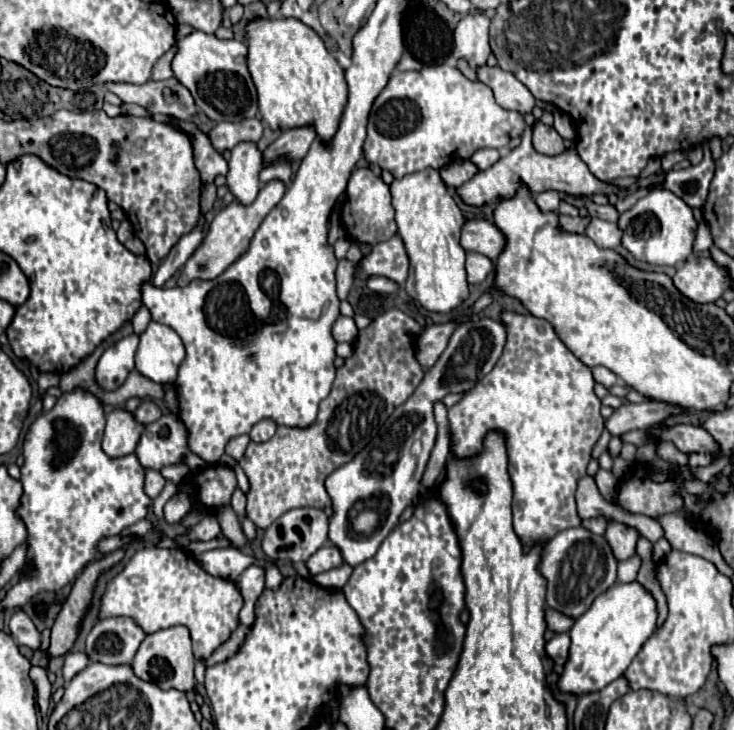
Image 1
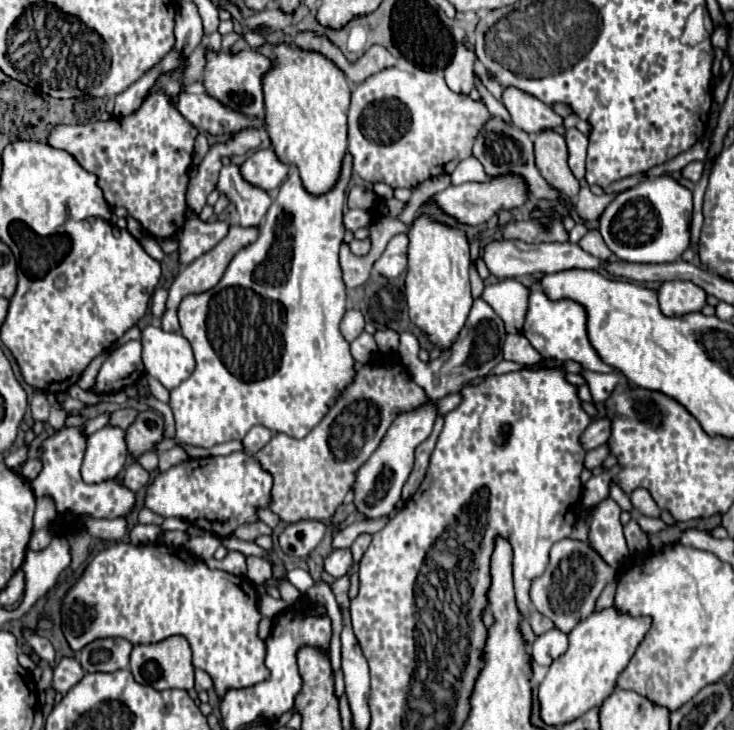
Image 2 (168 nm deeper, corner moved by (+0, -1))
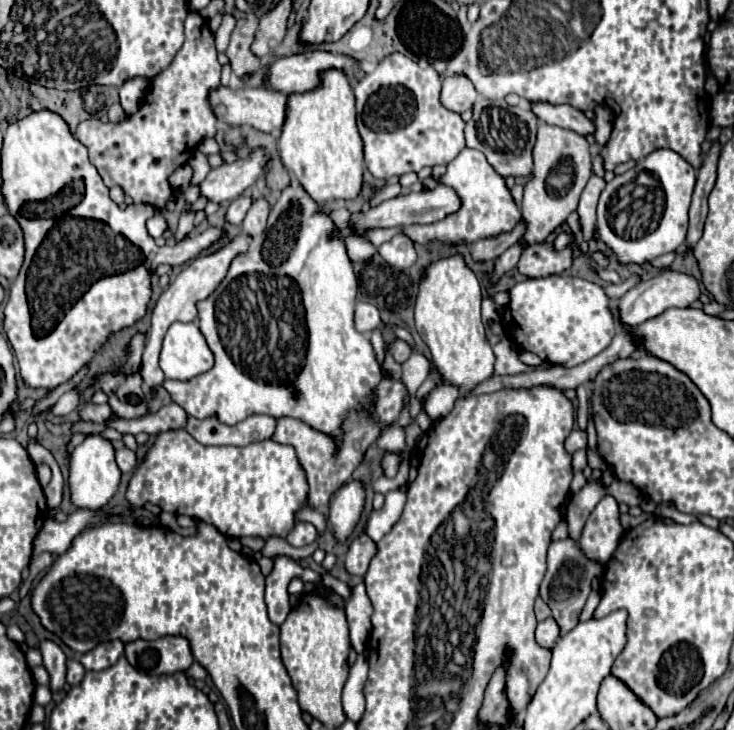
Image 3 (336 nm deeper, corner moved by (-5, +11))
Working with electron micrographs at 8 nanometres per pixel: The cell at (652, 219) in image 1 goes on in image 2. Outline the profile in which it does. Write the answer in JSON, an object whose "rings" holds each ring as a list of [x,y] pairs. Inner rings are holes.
{"rings":[[[672,176],[646,178],[620,192],[602,212],[598,232],[606,246],[624,262],[676,262],[690,246],[692,192]]]}

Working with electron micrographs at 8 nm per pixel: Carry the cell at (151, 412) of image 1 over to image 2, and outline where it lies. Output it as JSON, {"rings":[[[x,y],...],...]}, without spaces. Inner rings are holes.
{"rings":[[[118,408],[118,410],[110,412],[106,426],[118,426],[118,428],[126,430],[126,428],[134,422],[134,416],[136,416],[136,414],[138,414],[138,412],[136,412],[134,408]]]}

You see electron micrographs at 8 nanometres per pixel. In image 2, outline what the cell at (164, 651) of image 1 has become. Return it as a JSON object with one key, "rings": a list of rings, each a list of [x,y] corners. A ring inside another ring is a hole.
{"rings":[[[172,636],[170,640],[162,640],[158,644],[140,644],[132,648],[130,654],[130,670],[138,684],[148,684],[156,690],[166,688],[194,688],[194,668],[192,668],[192,650],[188,640],[182,636]]]}

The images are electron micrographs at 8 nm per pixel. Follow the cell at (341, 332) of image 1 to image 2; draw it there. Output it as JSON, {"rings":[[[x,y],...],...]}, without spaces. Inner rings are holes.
{"rings":[[[346,310],[344,318],[342,318],[342,324],[340,324],[340,330],[342,330],[342,336],[352,342],[354,338],[358,338],[362,332],[364,332],[364,316],[360,310]]]}

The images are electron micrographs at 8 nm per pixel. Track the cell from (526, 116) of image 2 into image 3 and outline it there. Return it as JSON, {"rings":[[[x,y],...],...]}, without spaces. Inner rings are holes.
{"rings":[[[531,104],[531,110],[539,120],[561,128],[571,128],[583,136],[593,134],[595,130],[593,122],[587,120],[583,112],[577,108],[571,108],[569,104]]]}

